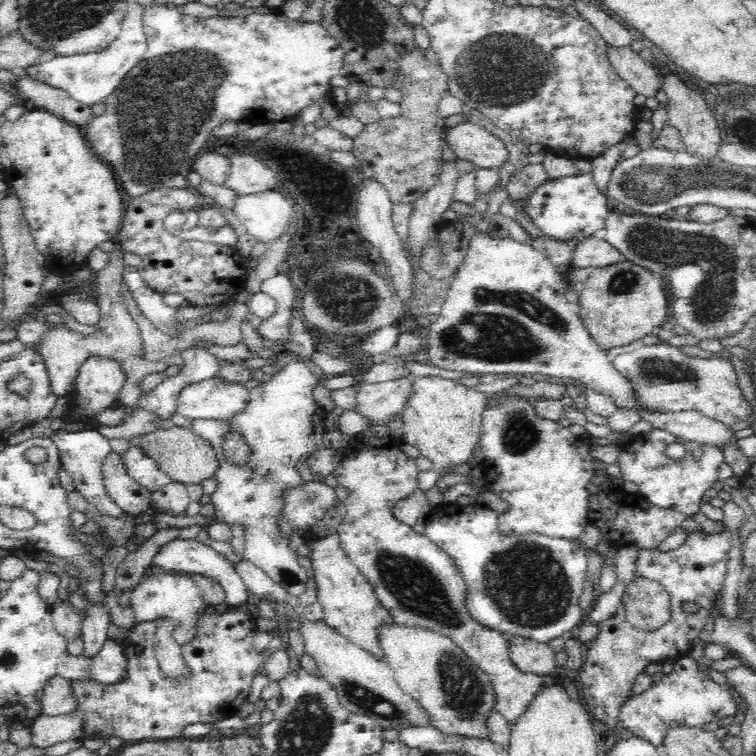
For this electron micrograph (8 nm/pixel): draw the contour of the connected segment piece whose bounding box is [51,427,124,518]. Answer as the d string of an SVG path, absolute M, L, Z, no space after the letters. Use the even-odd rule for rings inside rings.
M86 428L82 431L66 431L61 429L56 431L51 438L59 450L60 466L71 474L75 490L80 492L94 508L98 509L102 515L110 515L118 518L124 516L124 511L120 509L109 496L106 496L104 490L100 465L104 457L112 450L108 438L102 436L102 433L96 428Z

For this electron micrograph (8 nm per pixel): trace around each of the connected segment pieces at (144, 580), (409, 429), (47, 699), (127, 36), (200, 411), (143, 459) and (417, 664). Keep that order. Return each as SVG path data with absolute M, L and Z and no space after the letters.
M148 569L130 590L130 606L134 612L134 623L154 621L156 618L166 618L171 620L171 637L181 647L190 644L198 636L198 622L200 622L202 608L207 607L199 586L184 574L163 572L158 569Z
M439 376L418 377L414 389L416 392L399 417L399 438L414 445L437 470L466 465L478 445L481 414L490 394Z
M54 676L45 684L44 695L41 697L43 715L67 716L78 713L80 706L74 700L74 692L70 681Z
M138 2L129 4L124 22L122 22L120 36L112 41L106 49L94 53L56 55L52 60L24 67L17 70L17 73L33 78L36 82L60 88L74 100L90 106L95 102L105 101L106 97L124 80L124 77L134 68L147 50L148 40L143 28L144 8L145 6Z
M210 378L184 388L176 402L177 413L188 420L228 420L244 408L250 389Z
M130 447L120 458L126 474L143 490L156 492L172 481L146 449Z
M397 624L382 628L380 644L399 687L414 698L430 725L446 739L489 739L488 720L495 710L496 693L490 677L447 636Z

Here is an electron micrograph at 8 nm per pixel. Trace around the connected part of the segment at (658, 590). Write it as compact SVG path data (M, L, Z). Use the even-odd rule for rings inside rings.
M634 576L621 602L625 604L627 621L633 627L643 631L660 628L671 615L671 600L668 591L653 580Z

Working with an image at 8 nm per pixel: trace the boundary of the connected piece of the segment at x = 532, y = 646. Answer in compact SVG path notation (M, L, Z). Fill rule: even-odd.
M510 636L510 658L514 665L526 674L534 673L549 679L555 678L556 654L556 650L547 643Z

